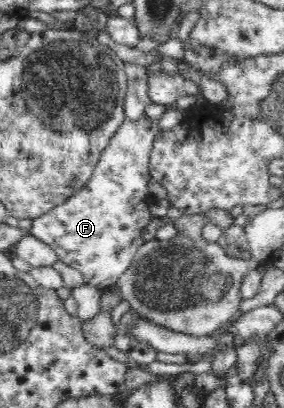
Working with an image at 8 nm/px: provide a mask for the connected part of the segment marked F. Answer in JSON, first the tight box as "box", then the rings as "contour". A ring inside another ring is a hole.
{"box":[30,115,161,288],"contour":[[[145,115],[135,122],[125,119],[103,150],[87,186],[62,205],[57,205],[50,213],[33,220],[30,235],[49,245],[58,256],[58,261],[78,269],[83,274],[85,284],[100,288],[116,285],[119,277],[133,263],[139,247],[143,244],[144,229],[153,221],[149,213],[153,200],[148,194],[151,181],[149,161],[153,143],[161,130],[158,120],[153,121]]]}

